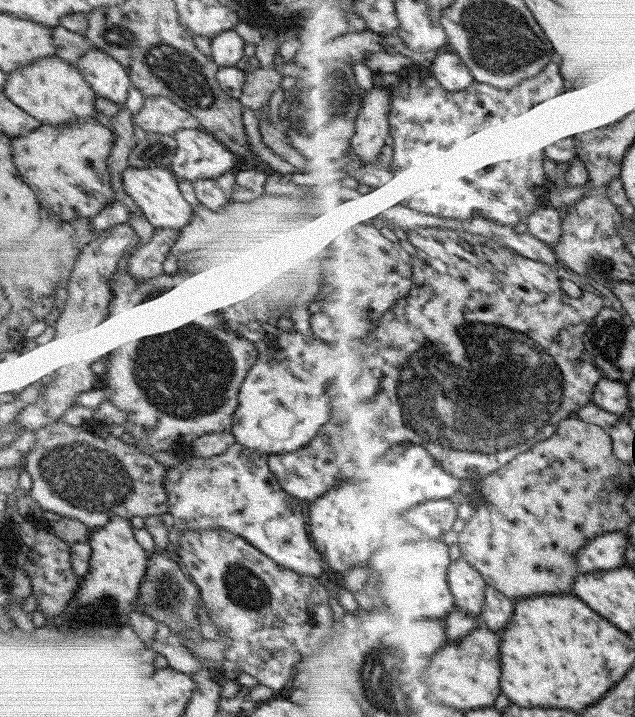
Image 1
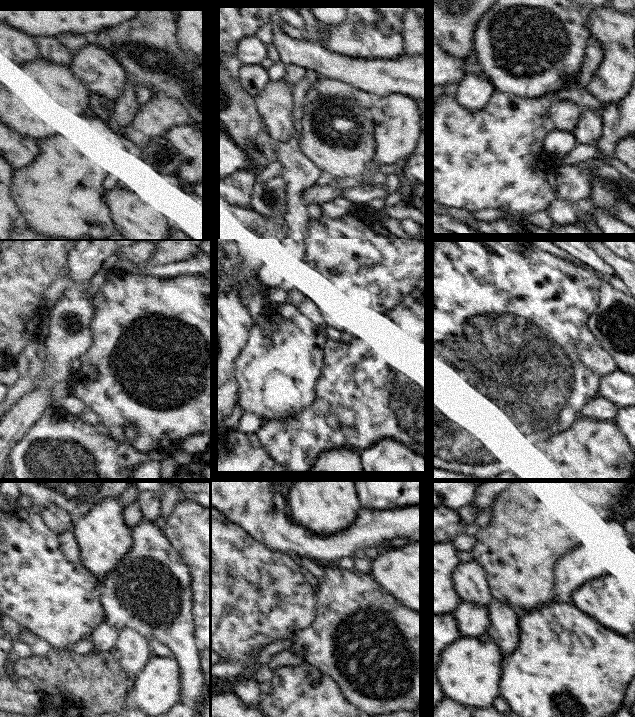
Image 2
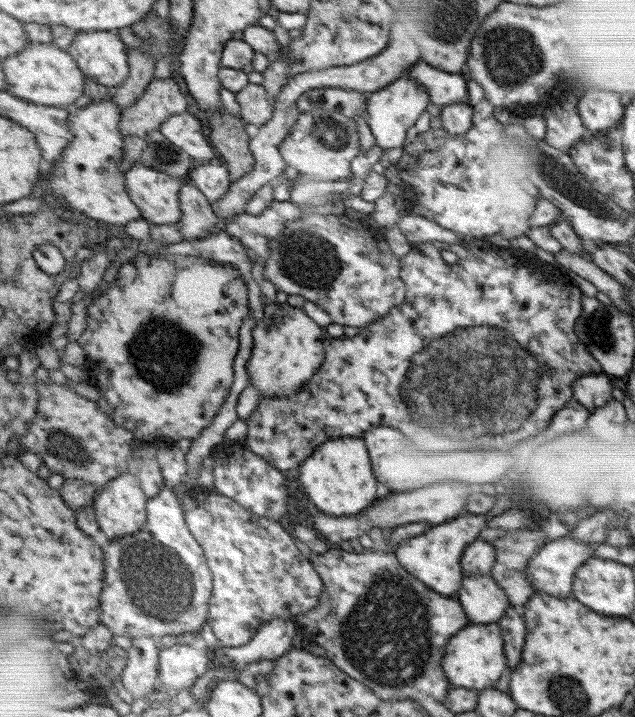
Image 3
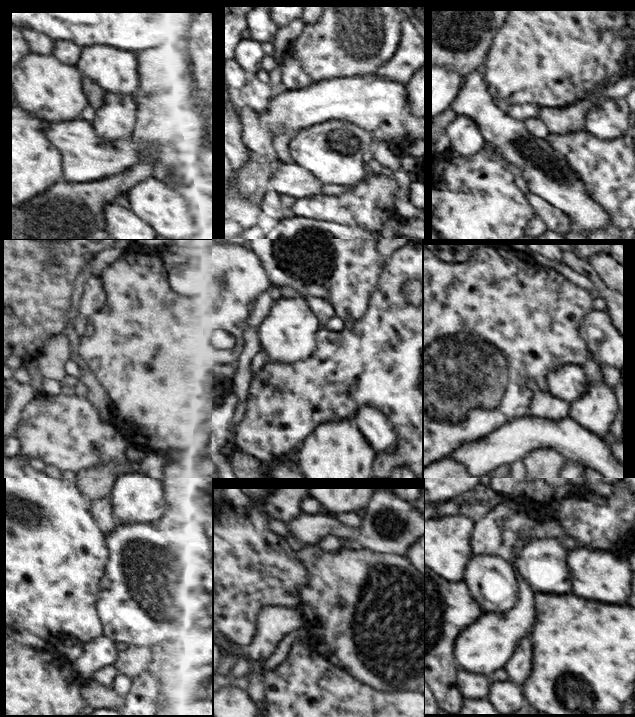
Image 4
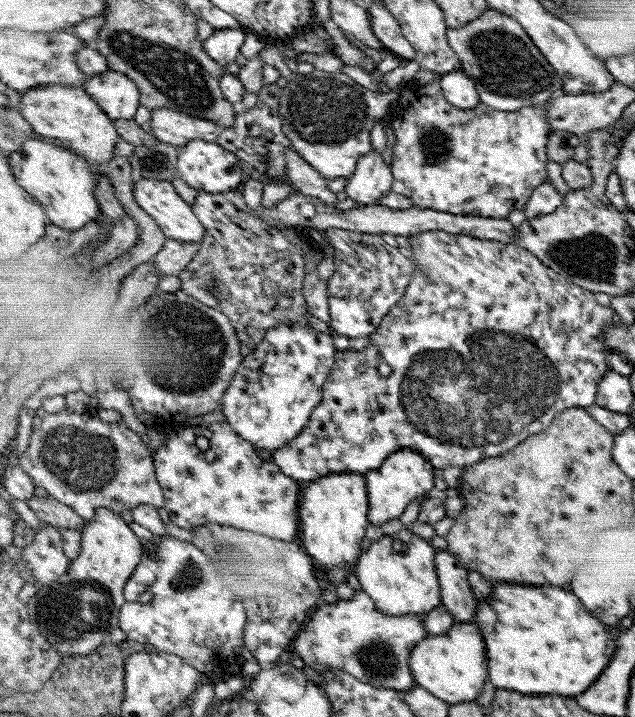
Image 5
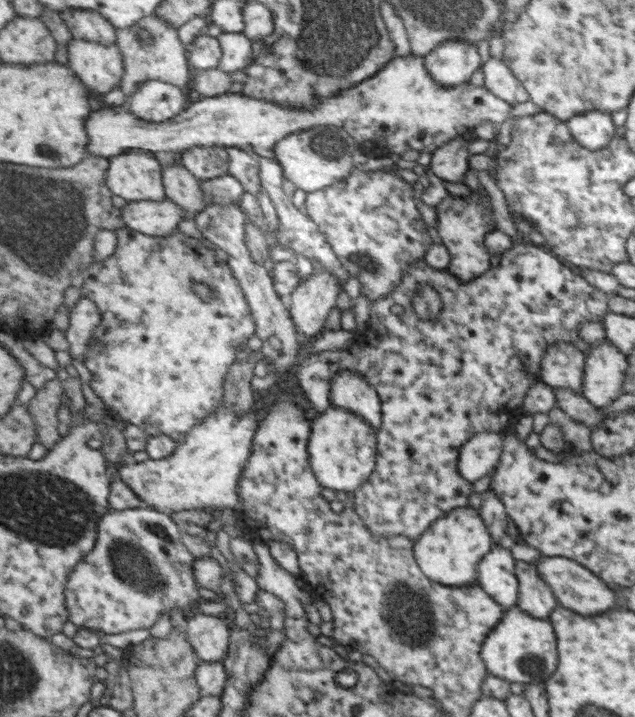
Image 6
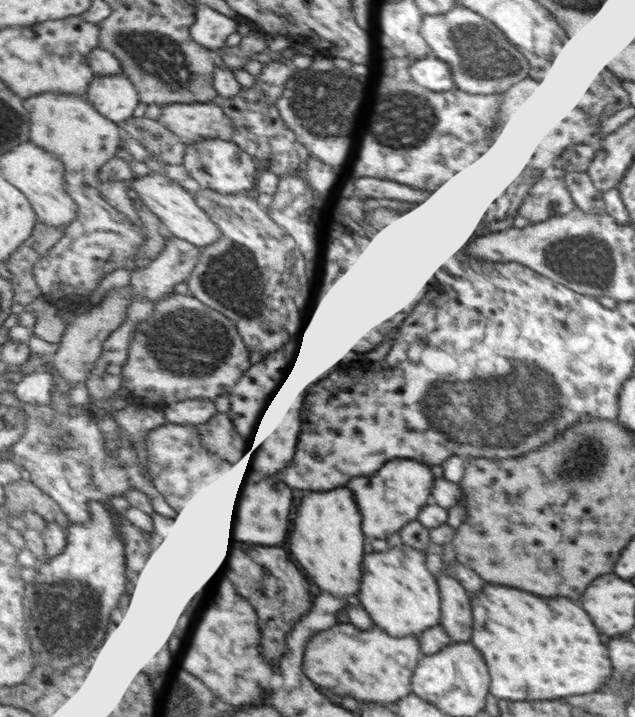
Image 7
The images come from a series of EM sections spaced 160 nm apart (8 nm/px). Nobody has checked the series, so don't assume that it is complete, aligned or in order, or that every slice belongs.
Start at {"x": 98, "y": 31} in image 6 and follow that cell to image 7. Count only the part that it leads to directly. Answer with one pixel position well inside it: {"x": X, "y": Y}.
{"x": 116, "y": 97}

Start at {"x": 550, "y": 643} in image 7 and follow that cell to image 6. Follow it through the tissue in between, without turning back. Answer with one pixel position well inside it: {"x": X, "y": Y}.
{"x": 597, "y": 697}

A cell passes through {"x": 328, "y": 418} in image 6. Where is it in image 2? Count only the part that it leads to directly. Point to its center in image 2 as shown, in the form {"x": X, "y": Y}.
{"x": 327, "y": 501}

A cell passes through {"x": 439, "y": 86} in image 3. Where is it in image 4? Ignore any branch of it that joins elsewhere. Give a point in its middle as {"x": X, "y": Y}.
{"x": 549, "y": 174}

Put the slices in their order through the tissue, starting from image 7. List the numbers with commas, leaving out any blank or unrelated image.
7, 5, 1, 2, 3, 4, 6

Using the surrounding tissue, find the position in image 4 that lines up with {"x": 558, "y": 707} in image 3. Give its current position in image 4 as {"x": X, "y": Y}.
{"x": 559, "y": 697}

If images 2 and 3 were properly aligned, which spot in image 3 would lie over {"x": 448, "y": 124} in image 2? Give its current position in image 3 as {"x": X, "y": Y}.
{"x": 433, "y": 136}

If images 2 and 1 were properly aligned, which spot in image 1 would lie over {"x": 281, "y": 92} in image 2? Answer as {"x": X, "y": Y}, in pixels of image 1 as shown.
{"x": 262, "y": 91}

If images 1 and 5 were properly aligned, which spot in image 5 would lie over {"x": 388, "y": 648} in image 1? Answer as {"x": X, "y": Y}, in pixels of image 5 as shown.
{"x": 377, "y": 620}

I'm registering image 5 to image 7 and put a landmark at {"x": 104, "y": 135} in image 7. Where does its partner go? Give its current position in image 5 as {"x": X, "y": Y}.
{"x": 109, "y": 143}

